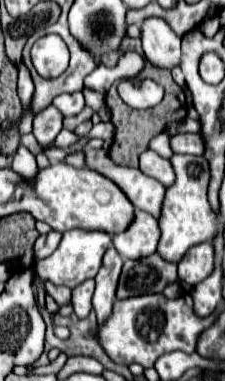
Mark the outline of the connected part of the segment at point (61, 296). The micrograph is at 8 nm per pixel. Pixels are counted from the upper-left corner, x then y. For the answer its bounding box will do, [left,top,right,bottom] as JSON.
[44,282,70,306]

